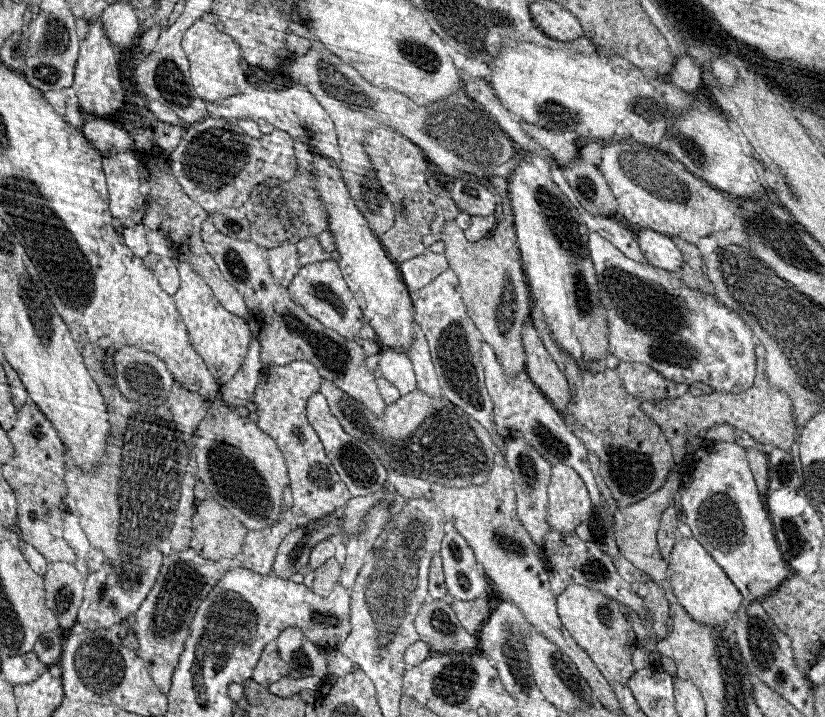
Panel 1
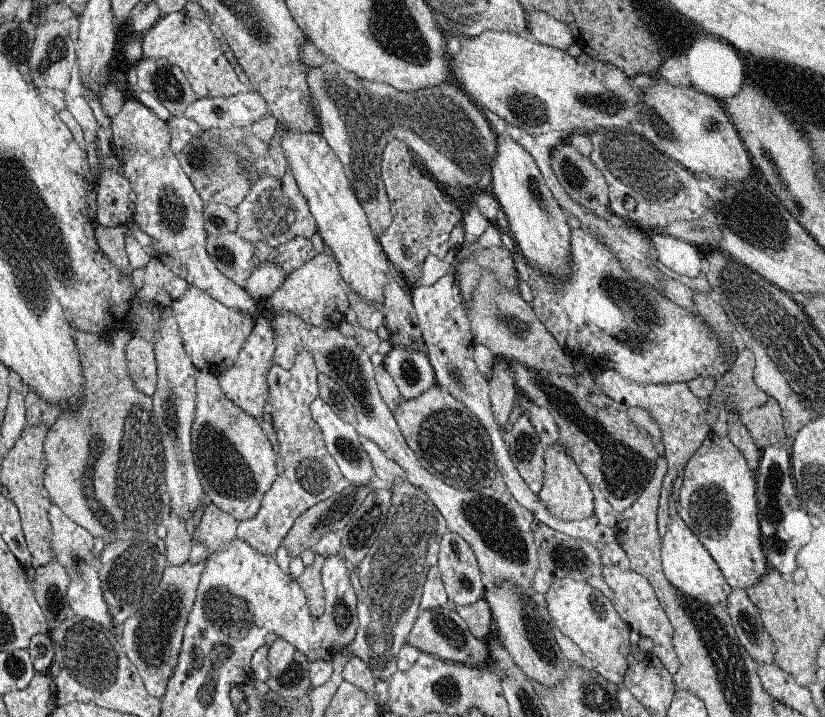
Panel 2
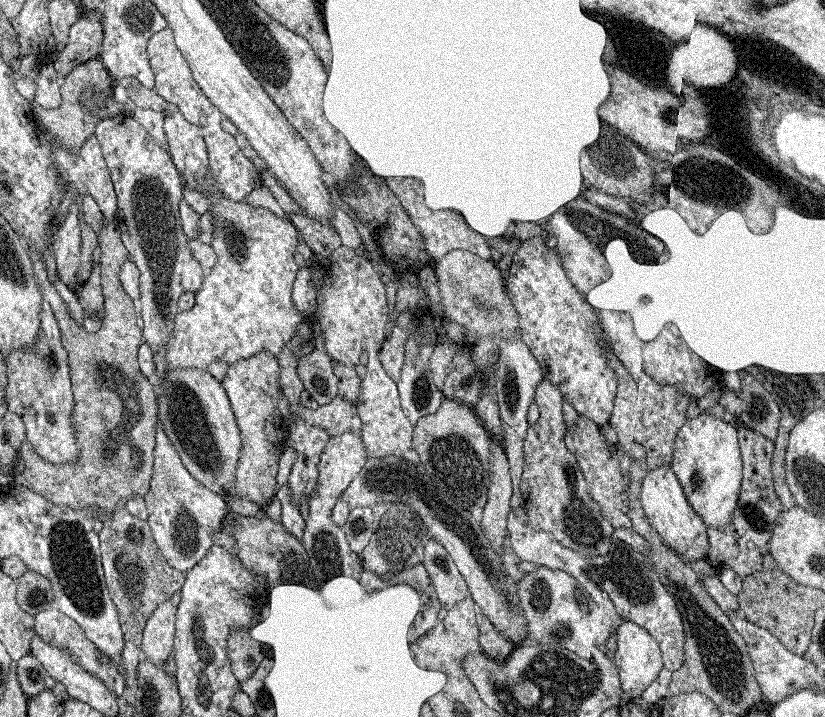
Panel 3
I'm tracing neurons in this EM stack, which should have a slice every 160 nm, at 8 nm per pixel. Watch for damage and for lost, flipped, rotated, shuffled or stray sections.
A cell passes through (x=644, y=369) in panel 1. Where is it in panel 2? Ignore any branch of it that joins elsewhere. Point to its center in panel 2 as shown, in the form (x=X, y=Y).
(x=684, y=425)

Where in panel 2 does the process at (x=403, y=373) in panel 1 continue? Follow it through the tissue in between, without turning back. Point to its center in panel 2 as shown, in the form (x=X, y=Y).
(x=411, y=370)

